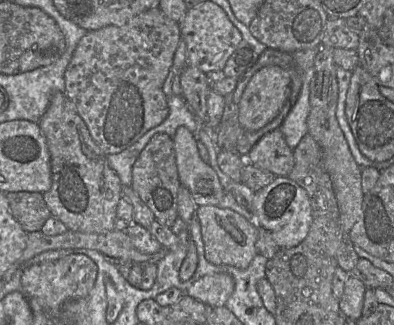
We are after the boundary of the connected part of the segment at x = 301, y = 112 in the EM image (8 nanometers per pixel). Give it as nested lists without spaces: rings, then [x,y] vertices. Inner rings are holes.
[[[315,66],[306,70],[300,95],[284,119],[281,130],[286,143],[295,149],[302,137],[308,133],[307,118],[310,112],[310,83],[315,73]]]

